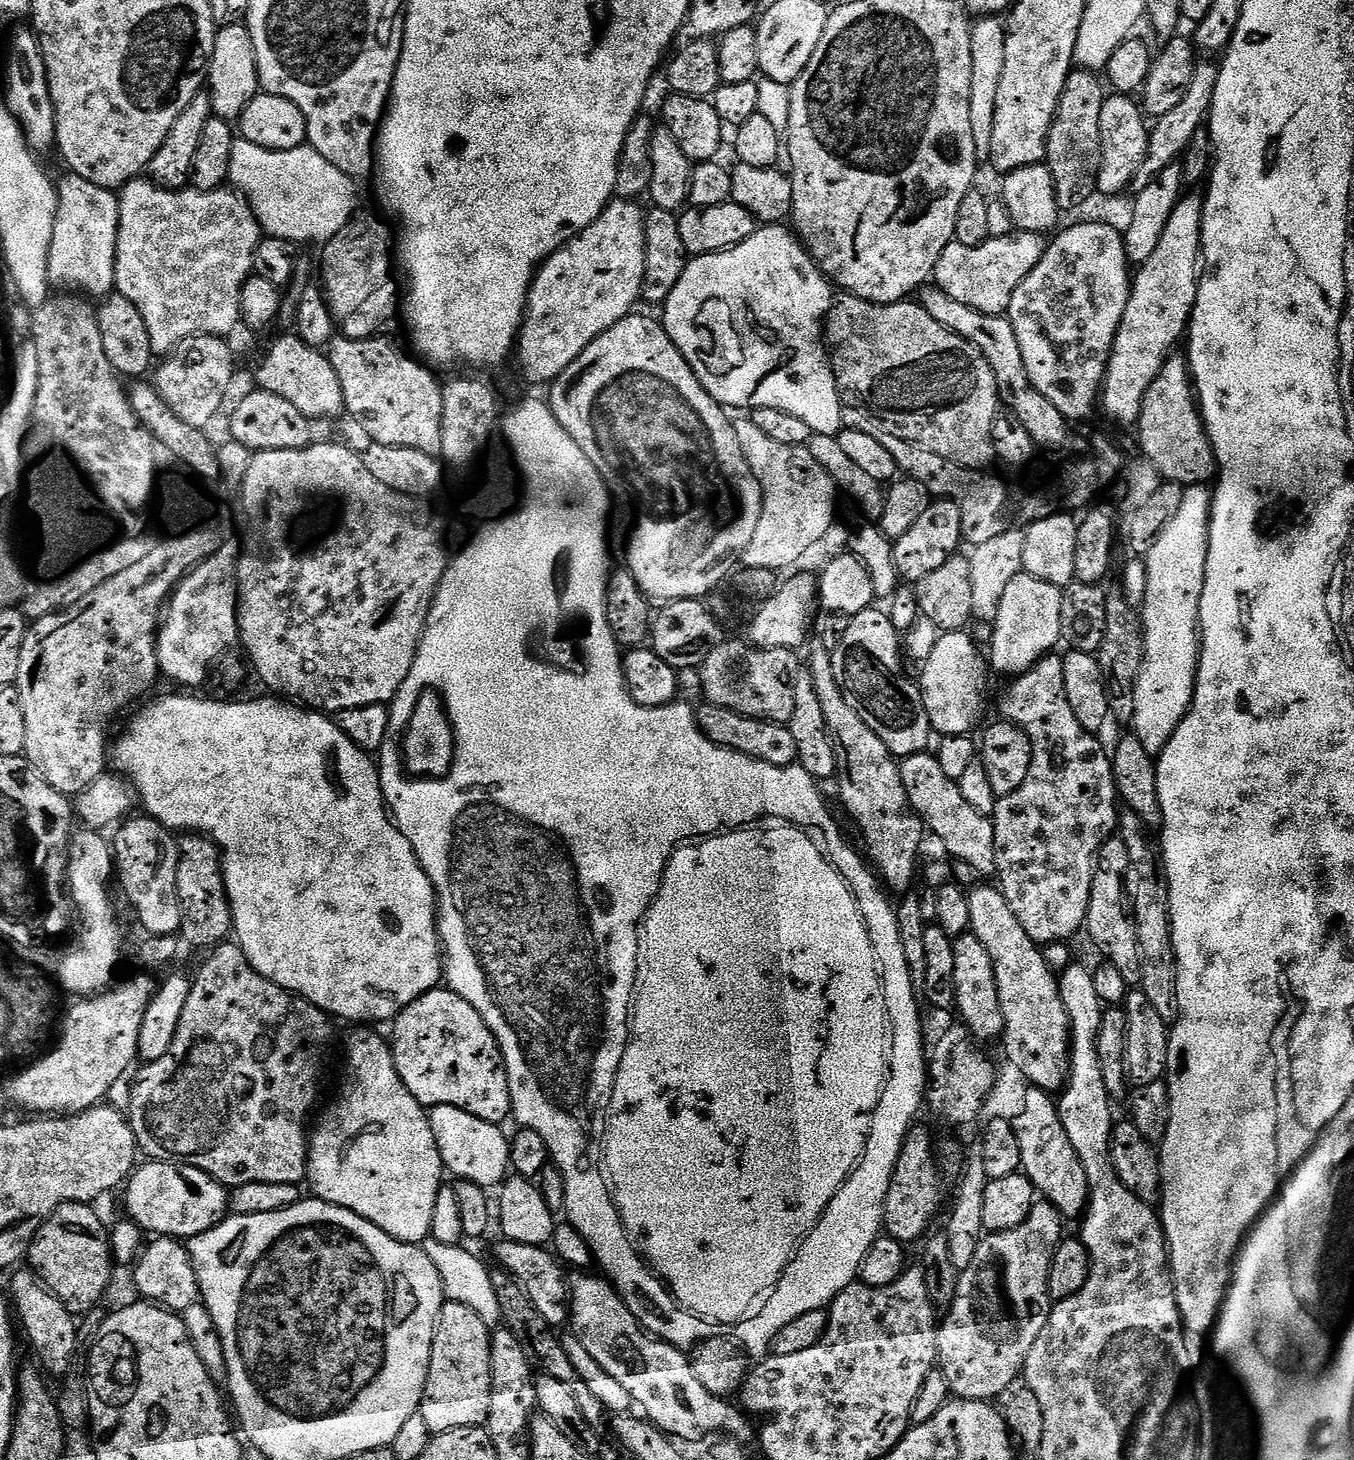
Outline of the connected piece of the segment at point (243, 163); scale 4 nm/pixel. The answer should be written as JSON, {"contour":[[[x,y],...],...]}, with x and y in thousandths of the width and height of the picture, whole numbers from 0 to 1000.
{"contour":[[[175,95],[168,114],[170,123],[186,140],[196,160],[205,163],[247,162],[255,158],[254,152],[263,137],[264,124],[238,108],[233,101],[226,101],[195,101],[187,96]]]}

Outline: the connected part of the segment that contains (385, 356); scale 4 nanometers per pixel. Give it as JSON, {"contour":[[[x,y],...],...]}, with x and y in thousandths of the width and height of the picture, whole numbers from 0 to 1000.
{"contour":[[[246,229],[241,243],[250,256],[250,262],[253,262],[254,278],[258,283],[267,285],[268,290],[275,294],[301,297],[308,306],[318,311],[324,310],[328,267],[318,251],[314,251],[306,243],[301,244],[291,234],[281,230],[269,230],[265,233],[263,230]]]}

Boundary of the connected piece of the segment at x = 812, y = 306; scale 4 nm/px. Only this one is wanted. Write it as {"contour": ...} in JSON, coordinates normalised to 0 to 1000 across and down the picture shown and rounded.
{"contour":[[[573,152],[565,153],[567,154],[560,157],[559,159],[553,158],[552,160],[553,162],[550,164],[544,164],[543,165],[544,167],[541,170],[535,170],[532,173],[523,173],[521,175],[513,176],[511,179],[509,177],[503,183],[498,194],[493,198],[494,199],[493,206],[490,208],[489,221],[493,225],[493,230],[499,235],[499,238],[508,246],[508,250],[514,255],[517,262],[527,271],[530,273],[544,271],[545,273],[549,274],[552,271],[558,271],[561,268],[565,268],[574,277],[572,278],[574,280],[578,281],[583,285],[588,285],[591,288],[603,289],[603,288],[609,288],[611,285],[616,284],[620,281],[620,273],[622,273],[617,264],[617,260],[614,256],[614,250],[612,246],[609,234],[607,232],[607,217],[609,216],[610,206],[612,205],[613,192],[606,186],[606,182],[597,175],[597,171],[593,166],[583,157],[582,160],[578,154],[570,153]]]}

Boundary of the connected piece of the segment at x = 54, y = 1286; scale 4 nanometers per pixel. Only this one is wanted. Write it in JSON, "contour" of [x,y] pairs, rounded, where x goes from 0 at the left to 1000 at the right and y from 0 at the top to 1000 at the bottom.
{"contour":[[[51,821],[42,824],[29,836],[30,842],[21,852],[20,865],[24,871],[40,887],[48,892],[65,890],[72,887],[83,874],[84,861],[81,854],[81,844],[79,840],[77,842],[73,832],[66,825],[61,822]]]}

